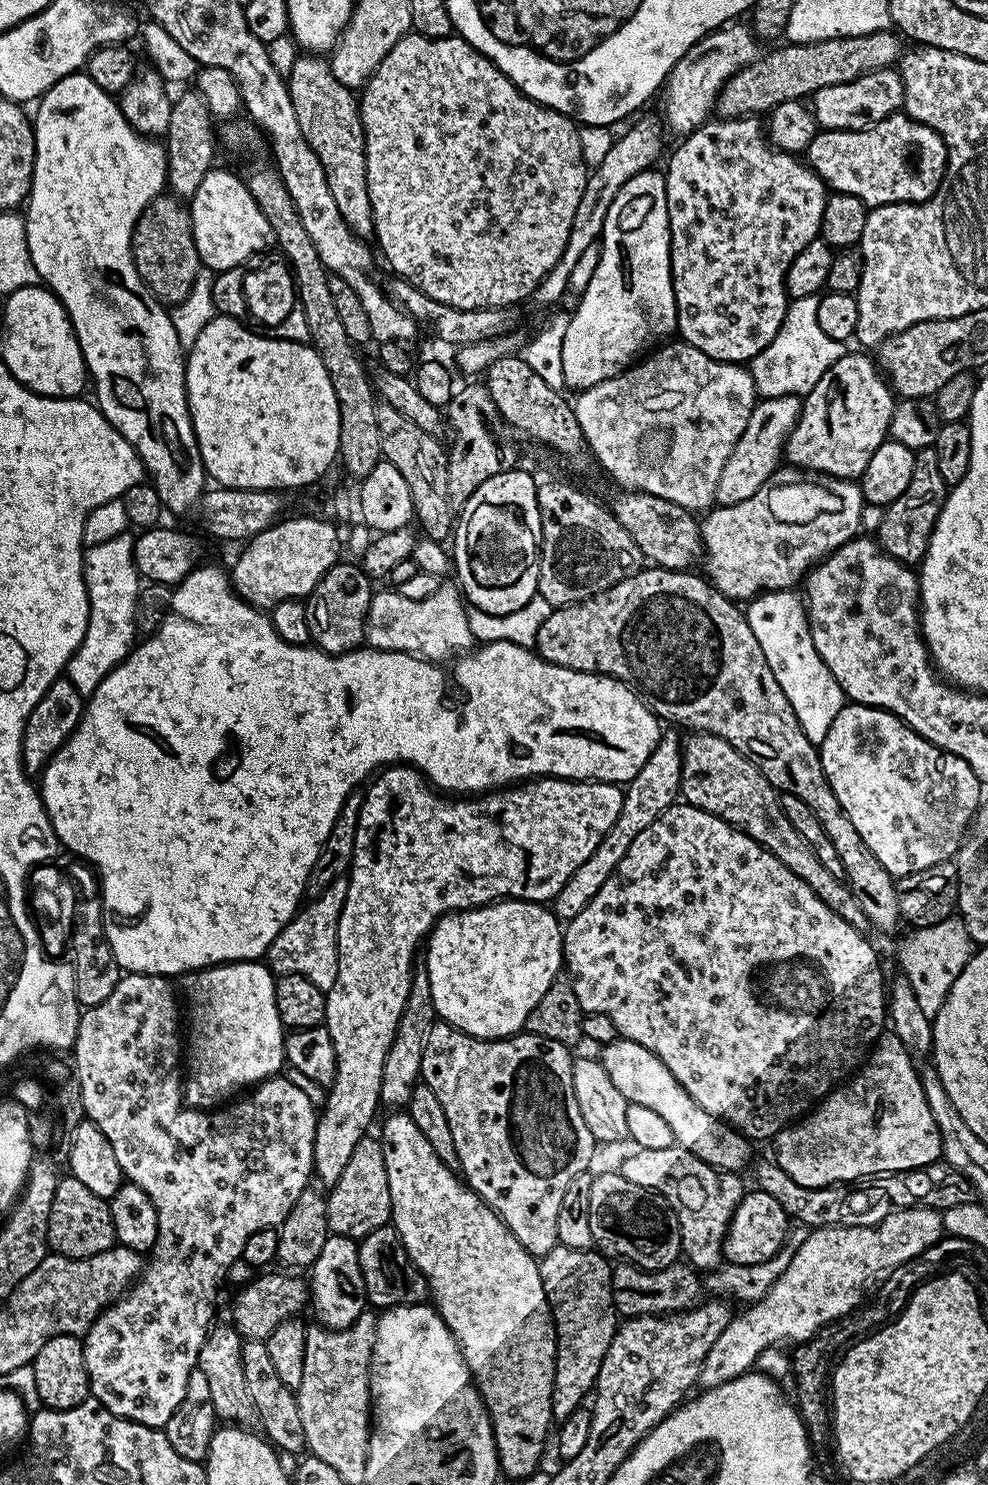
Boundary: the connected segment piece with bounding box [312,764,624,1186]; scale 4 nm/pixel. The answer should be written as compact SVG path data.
M407 764L385 767L367 785L367 788L368 792L363 793L364 801L360 807L352 867L346 876L348 882L346 902L342 906L342 914L338 918L338 934L336 935L338 974L334 978L334 986L326 993L328 1001L326 1002L324 1019L330 1038L334 1042L336 1077L331 1088L327 1089L322 1111L316 1122L314 1158L312 1159L312 1171L315 1179L317 1181L320 1179L321 1182L319 1181L319 1183L325 1184L324 1186L334 1185L338 1182L338 1178L342 1178L342 1170L346 1170L346 1162L350 1162L350 1154L353 1152L354 1146L358 1146L360 1139L371 1129L368 1127L371 1126L372 1119L376 1116L376 1108L378 1109L380 1104L382 1062L386 1062L390 1042L394 1042L394 1034L398 1030L398 1022L402 1018L402 1010L406 1006L406 998L410 994L410 982L414 967L412 959L416 956L416 947L419 944L421 947L425 943L428 933L432 931L437 920L442 916L447 916L450 912L463 912L469 908L483 908L485 904L495 904L498 900L551 901L562 890L562 886L570 878L570 874L574 874L574 870L578 870L578 866L582 866L582 862L586 862L586 858L590 858L590 854L594 854L598 842L602 842L602 838L608 833L610 826L614 826L624 801L624 788L619 784L595 780L561 780L559 778L536 778L531 782L509 787L507 790L493 790L479 798L449 798L447 795L434 790L421 772L417 772L415 768Z

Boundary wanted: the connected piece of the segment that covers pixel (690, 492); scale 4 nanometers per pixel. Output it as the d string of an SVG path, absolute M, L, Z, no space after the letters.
M665 343L660 346L665 348L657 347L652 357L633 363L619 376L583 389L574 407L591 455L620 483L621 489L654 494L700 514L713 507L722 466L726 466L730 450L746 430L758 395L747 367L715 360L689 344L675 343Z

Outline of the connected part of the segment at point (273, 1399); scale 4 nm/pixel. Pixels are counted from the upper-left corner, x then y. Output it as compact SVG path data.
M244 1340L242 1374L246 1374L246 1390L250 1392L250 1402L254 1402L256 1407L256 1420L264 1427L263 1435L281 1453L300 1451L303 1453L306 1445L295 1391L284 1385L281 1378L278 1378L278 1372L274 1370L265 1341Z

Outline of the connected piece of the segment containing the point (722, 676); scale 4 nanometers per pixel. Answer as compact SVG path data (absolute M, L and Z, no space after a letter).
M644 566L597 596L578 604L553 607L546 622L542 622L542 630L538 630L534 645L536 655L575 672L612 676L627 684L661 721L669 720L672 726L685 724L688 730L725 739L766 776L778 793L794 794L794 798L802 798L802 802L814 810L818 822L822 822L822 830L826 830L830 842L834 842L838 858L842 858L843 879L871 927L877 930L899 925L896 880L886 866L870 854L870 846L862 842L862 834L854 830L854 822L846 818L838 798L834 798L834 790L830 790L830 782L822 770L817 745L812 744L802 726L798 726L798 718L786 694L782 694L778 678L774 678L770 666L766 666L766 654L762 654L762 646L758 646L758 638L754 638L754 630L750 630L747 615L741 609L739 612L736 609L739 607L716 591L703 575L695 576L694 573L692 570Z

